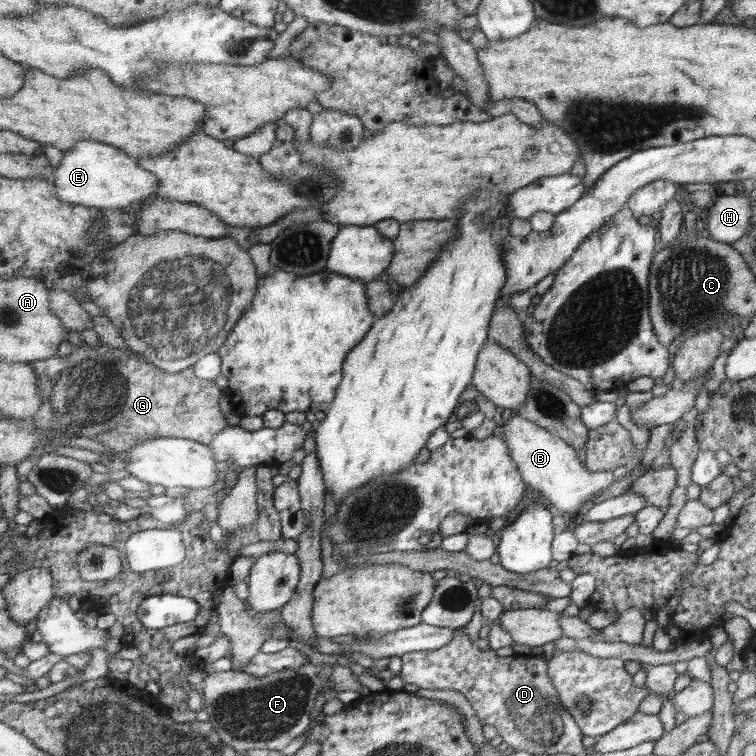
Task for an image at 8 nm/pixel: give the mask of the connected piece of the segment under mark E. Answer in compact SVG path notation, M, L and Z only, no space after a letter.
M82 141L64 151L62 160L53 168L53 186L63 202L100 209L102 212L122 210L156 197L159 178L140 166L138 159L119 147L96 141Z

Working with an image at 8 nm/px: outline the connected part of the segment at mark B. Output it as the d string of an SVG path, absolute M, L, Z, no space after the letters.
M512 414L510 418L502 420L500 434L506 439L511 458L518 464L524 482L540 492L542 497L548 498L558 514L572 515L572 512L578 512L584 502L598 494L598 490L604 490L614 482L613 471L586 470L580 464L575 448L541 427L539 423Z

